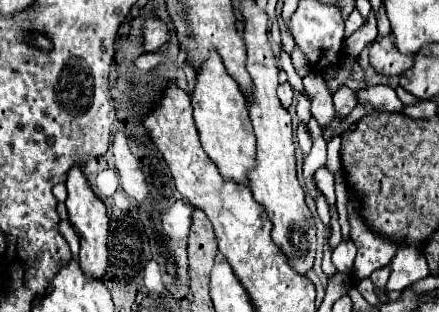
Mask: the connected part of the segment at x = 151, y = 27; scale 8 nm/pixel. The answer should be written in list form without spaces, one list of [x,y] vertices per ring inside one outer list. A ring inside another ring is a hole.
[[[149,17],[145,21],[145,27],[143,27],[143,35],[145,35],[145,51],[147,53],[153,53],[157,51],[159,47],[163,47],[167,43],[167,27],[157,19],[157,17]]]

